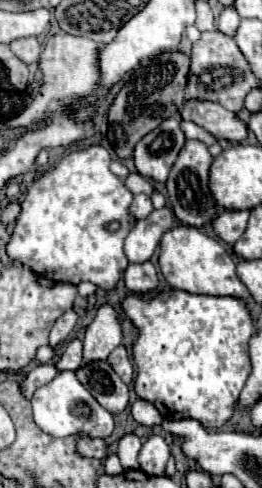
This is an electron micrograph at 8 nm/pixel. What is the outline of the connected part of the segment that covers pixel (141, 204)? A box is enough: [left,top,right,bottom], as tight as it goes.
[131,194,153,218]

